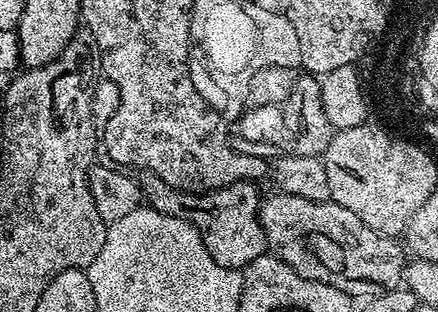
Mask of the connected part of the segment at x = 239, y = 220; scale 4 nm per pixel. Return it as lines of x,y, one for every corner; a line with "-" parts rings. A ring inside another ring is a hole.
239,180
233,184
228,184
225,188
214,188
207,195
197,195
195,197
196,208
186,212
186,218
200,231
200,237
206,246
206,250
210,250
210,254
214,258
214,262
218,262
218,266
243,270
248,267
250,262
254,262
254,258
263,256
269,251
268,239
260,225
262,195
260,196
260,192
256,188
259,187
251,180

